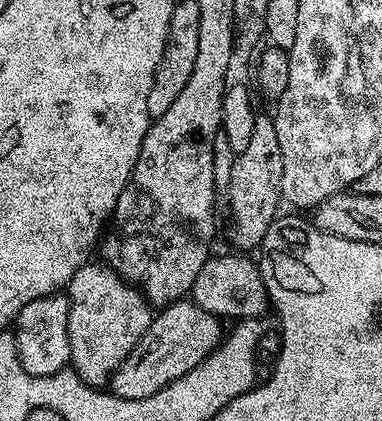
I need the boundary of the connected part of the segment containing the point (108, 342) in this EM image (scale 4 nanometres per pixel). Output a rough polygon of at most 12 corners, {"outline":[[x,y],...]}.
{"outline":[[100,261],[68,283],[71,370],[103,388],[152,324]]}

